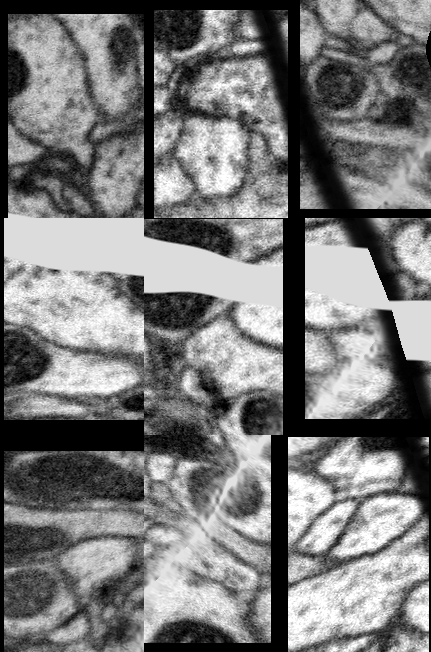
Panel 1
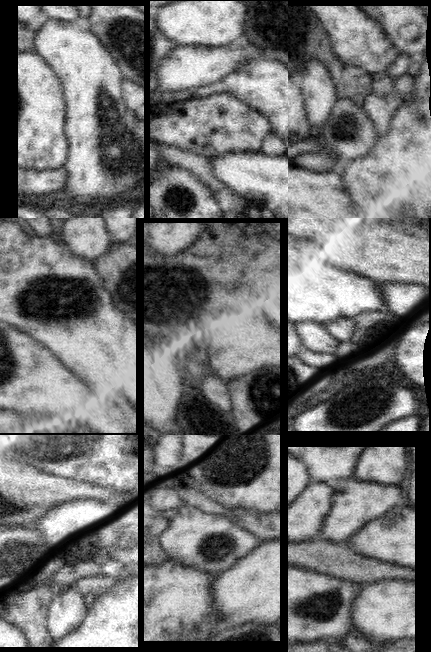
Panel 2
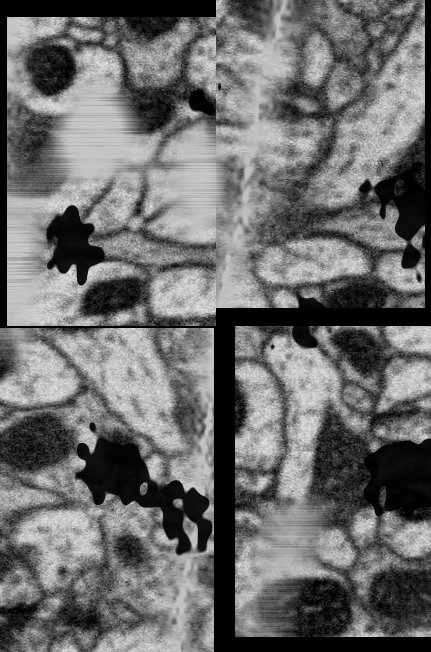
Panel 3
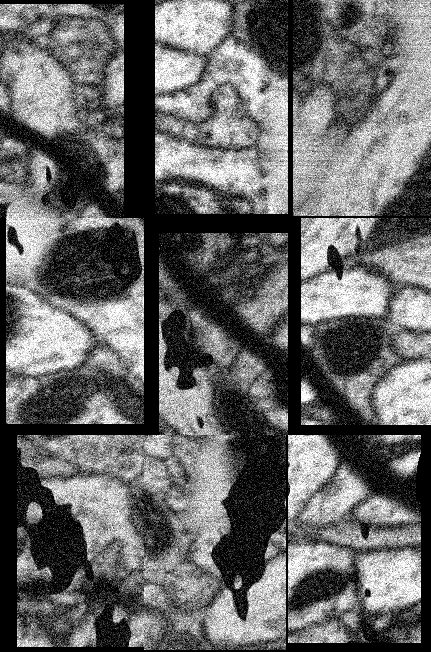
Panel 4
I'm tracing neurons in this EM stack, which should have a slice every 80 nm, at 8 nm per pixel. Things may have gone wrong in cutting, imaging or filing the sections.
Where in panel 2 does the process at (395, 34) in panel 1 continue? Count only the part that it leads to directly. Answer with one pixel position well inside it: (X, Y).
(358, 39)

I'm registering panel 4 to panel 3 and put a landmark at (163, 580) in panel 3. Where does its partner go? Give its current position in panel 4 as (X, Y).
(175, 549)

